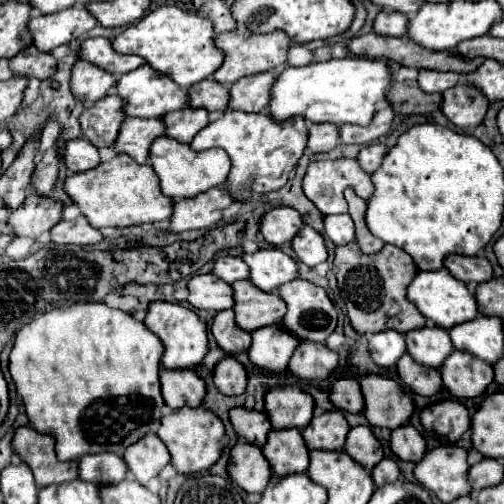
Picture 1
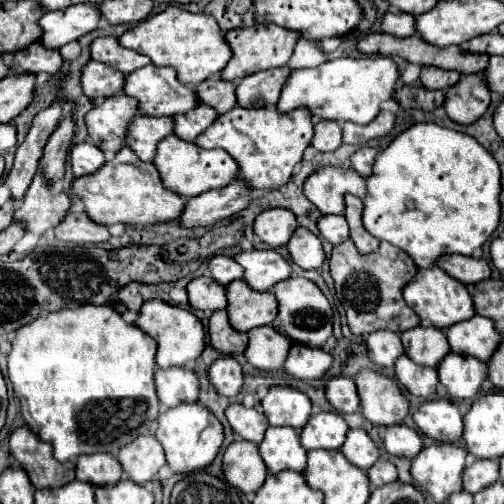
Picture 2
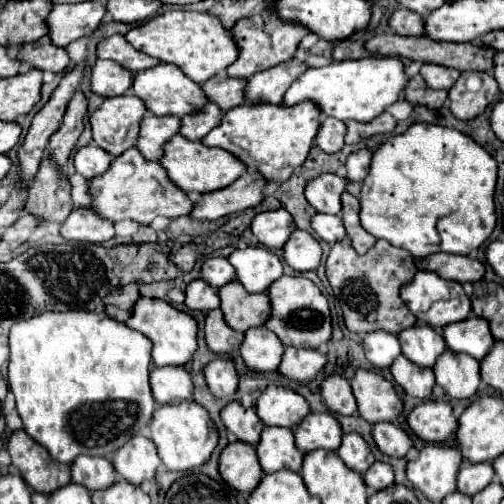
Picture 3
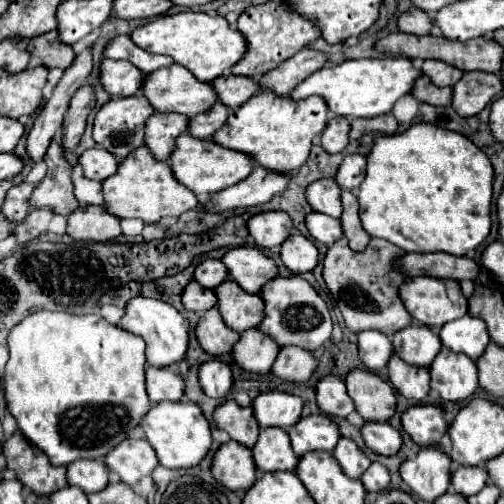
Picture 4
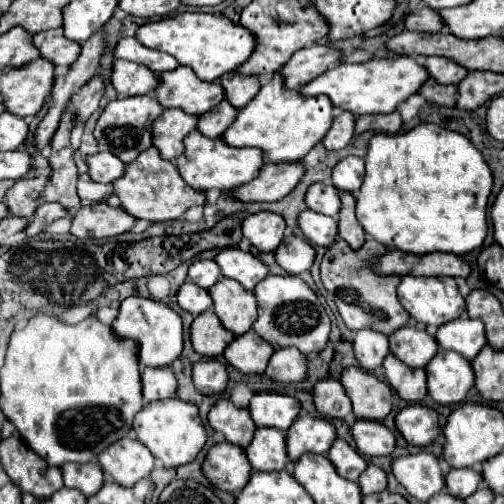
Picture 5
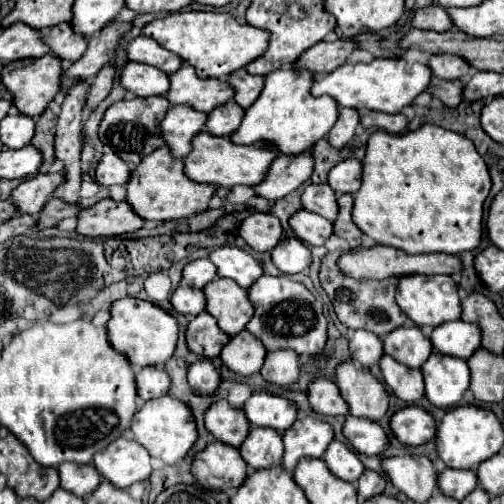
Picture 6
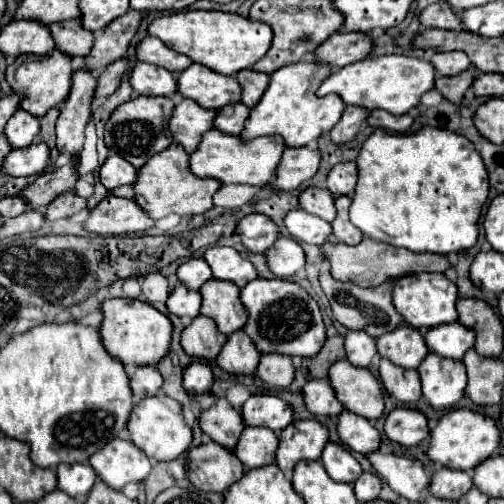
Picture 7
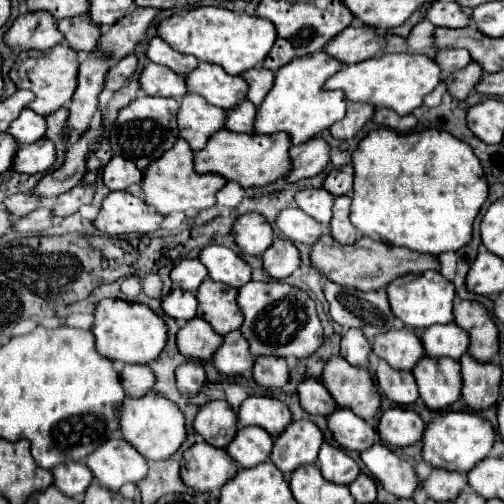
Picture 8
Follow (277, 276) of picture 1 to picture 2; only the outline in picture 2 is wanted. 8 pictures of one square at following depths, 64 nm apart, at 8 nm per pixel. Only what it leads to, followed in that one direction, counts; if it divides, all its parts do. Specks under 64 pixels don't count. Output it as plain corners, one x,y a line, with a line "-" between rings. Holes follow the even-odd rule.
272,248
240,252
234,258
244,266
244,280
248,286
256,290
272,290
274,284
288,280
292,274
288,260

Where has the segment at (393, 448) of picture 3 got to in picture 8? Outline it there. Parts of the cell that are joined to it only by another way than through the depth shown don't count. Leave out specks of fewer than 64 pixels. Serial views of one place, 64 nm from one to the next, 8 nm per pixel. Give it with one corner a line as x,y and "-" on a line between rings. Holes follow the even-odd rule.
338,408
334,414
330,414
328,426
330,426
330,432
334,434
336,442
344,450
364,452
364,450
372,448
378,440
376,430
366,420
362,420
354,412
350,412
348,408

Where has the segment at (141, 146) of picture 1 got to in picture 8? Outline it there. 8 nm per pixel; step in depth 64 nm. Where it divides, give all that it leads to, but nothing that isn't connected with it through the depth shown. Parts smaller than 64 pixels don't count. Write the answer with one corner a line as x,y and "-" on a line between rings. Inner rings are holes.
184,96
176,116
178,138
184,138
194,152
204,148
208,136
224,128
224,110
200,100
200,96

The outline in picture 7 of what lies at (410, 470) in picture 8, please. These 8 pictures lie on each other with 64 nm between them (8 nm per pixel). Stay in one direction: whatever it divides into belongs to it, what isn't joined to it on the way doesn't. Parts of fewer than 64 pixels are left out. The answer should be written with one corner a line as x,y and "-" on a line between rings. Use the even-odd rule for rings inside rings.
372,452
368,454
368,460
372,462
376,474
388,482
388,486
412,500
418,502
422,492
430,486
430,474
424,470
424,464
416,458
404,458
396,454
382,454
382,452

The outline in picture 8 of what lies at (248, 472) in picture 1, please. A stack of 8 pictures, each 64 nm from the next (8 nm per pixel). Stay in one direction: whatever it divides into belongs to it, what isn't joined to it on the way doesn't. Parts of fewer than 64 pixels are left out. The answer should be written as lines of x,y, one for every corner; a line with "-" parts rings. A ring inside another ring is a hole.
208,442
194,444
182,458
182,480
198,492
220,490
224,482
232,480
238,472
236,460
226,450
210,446

